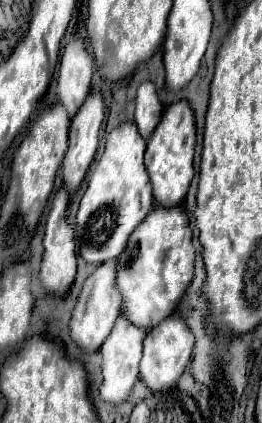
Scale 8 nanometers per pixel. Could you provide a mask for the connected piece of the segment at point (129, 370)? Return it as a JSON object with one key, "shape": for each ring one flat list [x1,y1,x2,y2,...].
{"shape":[[123,313,119,315,111,335,105,339,101,345,101,355,103,355,103,383,99,387,101,399,105,403,117,405,127,401,131,387,139,379,139,361,141,361,141,351,143,351,143,337,145,331,141,327,135,327]]}

